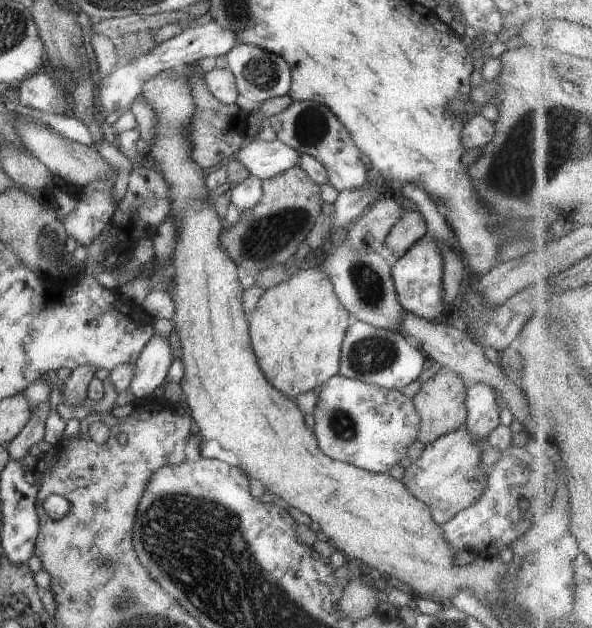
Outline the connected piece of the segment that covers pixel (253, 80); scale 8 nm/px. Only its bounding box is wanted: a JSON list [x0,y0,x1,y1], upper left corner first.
[226,42,293,104]

